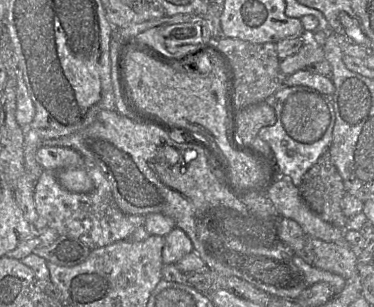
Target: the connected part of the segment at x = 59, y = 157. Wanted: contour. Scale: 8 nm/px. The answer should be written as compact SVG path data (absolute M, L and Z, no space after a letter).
M40 146L36 152L43 170L56 173L60 185L74 193L89 193L94 184L81 154L72 148Z

